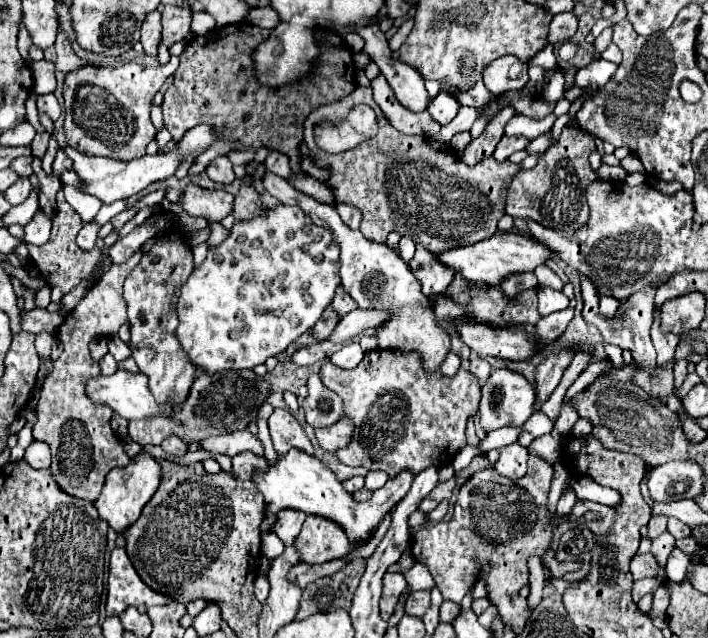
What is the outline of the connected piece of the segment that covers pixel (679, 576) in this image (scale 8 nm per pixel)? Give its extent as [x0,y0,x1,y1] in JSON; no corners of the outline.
[666,551,690,581]

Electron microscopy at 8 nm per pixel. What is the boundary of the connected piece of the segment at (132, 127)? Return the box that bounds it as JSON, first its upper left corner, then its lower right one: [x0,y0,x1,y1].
[64,57,178,161]

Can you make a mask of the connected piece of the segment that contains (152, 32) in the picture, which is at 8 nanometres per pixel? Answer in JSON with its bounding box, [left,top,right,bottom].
[140,11,162,55]

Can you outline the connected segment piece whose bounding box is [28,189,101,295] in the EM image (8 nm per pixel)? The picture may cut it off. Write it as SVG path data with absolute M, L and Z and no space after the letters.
M58 189L58 195L56 195L56 215L52 219L52 235L50 239L42 245L42 247L34 247L34 245L28 245L28 251L30 251L30 257L36 265L36 269L40 271L42 279L52 285L52 287L60 287L62 293L70 293L74 287L78 287L80 281L88 279L92 275L92 271L96 269L98 261L100 261L101 250L94 248L92 251L80 251L78 245L76 245L76 235L78 231L82 229L82 219L80 215L68 205L68 201L64 199L64 191Z

